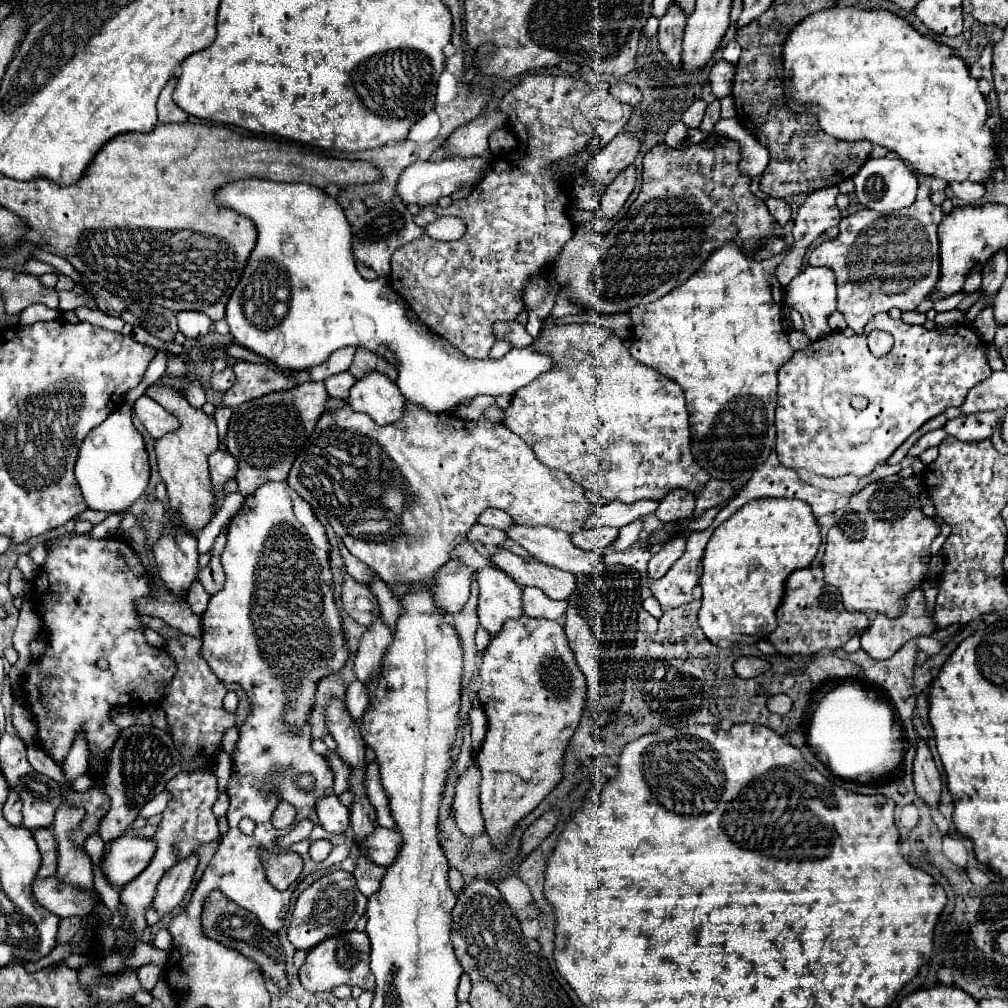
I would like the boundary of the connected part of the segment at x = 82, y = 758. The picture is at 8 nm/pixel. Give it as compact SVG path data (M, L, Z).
M82 736L72 746L72 750L64 762L64 772L68 778L76 778L76 776L88 772L88 746L84 744Z

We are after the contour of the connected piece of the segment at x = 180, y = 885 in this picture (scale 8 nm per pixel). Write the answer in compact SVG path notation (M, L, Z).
M190 854L188 858L176 862L176 866L172 866L160 880L158 884L158 892L154 898L154 908L160 912L160 916L170 914L184 898L186 890L192 884L194 872L198 866L198 856Z

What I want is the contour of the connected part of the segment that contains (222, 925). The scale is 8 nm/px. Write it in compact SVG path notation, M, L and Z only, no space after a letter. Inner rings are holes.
M214 890L212 892L212 900L208 898L204 902L204 912L202 912L202 928L204 928L204 934L212 940L218 940L220 944L224 946L230 946L238 952L242 952L244 956L248 956L250 960L258 962L262 972L278 984L278 988L282 992L288 992L290 990L290 982L288 982L288 976L286 976L286 954L282 950L282 944L278 942L276 934L264 930L264 926L258 922L256 916L252 916L248 910L236 906L232 900L228 900L226 896L222 896L220 890Z

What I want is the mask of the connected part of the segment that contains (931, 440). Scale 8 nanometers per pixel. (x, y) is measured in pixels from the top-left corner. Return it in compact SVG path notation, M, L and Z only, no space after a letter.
M934 430L934 432L928 432L928 434L924 434L924 436L920 436L918 438L918 442L908 450L908 456L920 456L924 450L928 450L928 448L932 448L932 446L938 446L944 438L946 438L948 434L944 432L944 430Z

